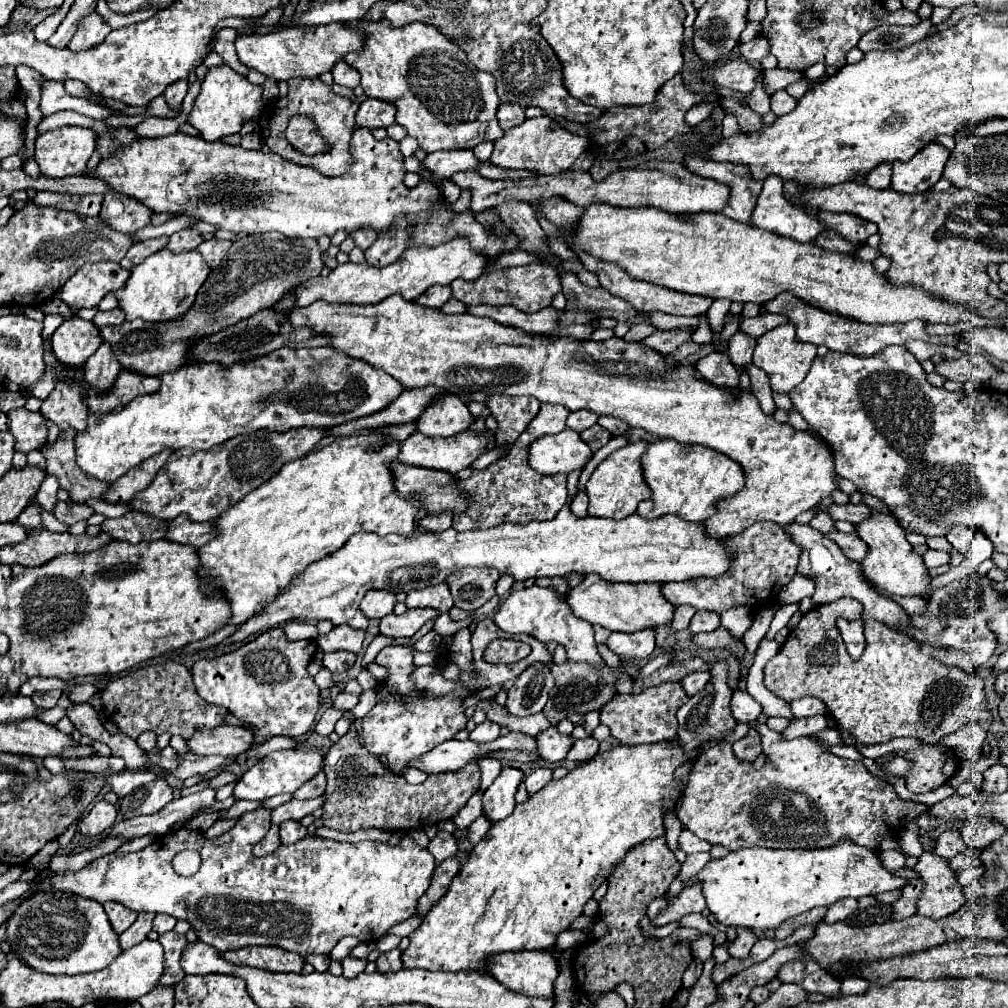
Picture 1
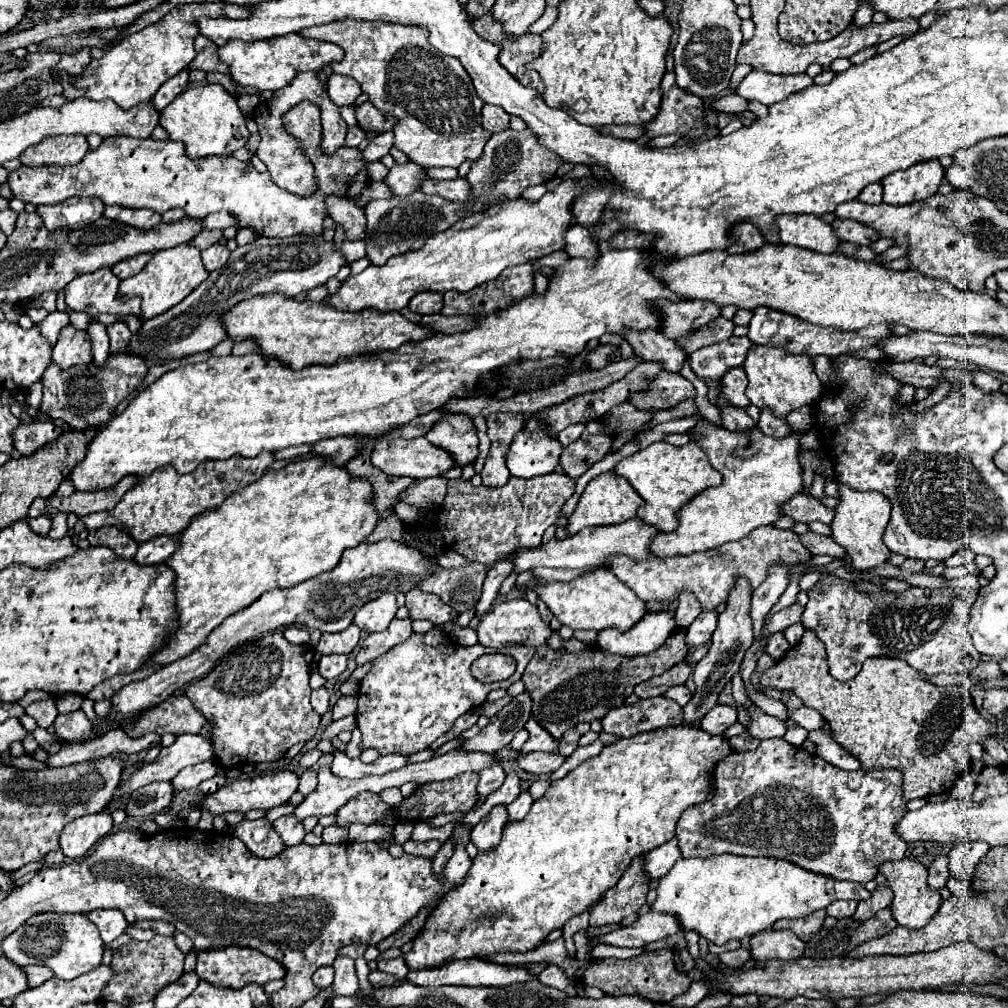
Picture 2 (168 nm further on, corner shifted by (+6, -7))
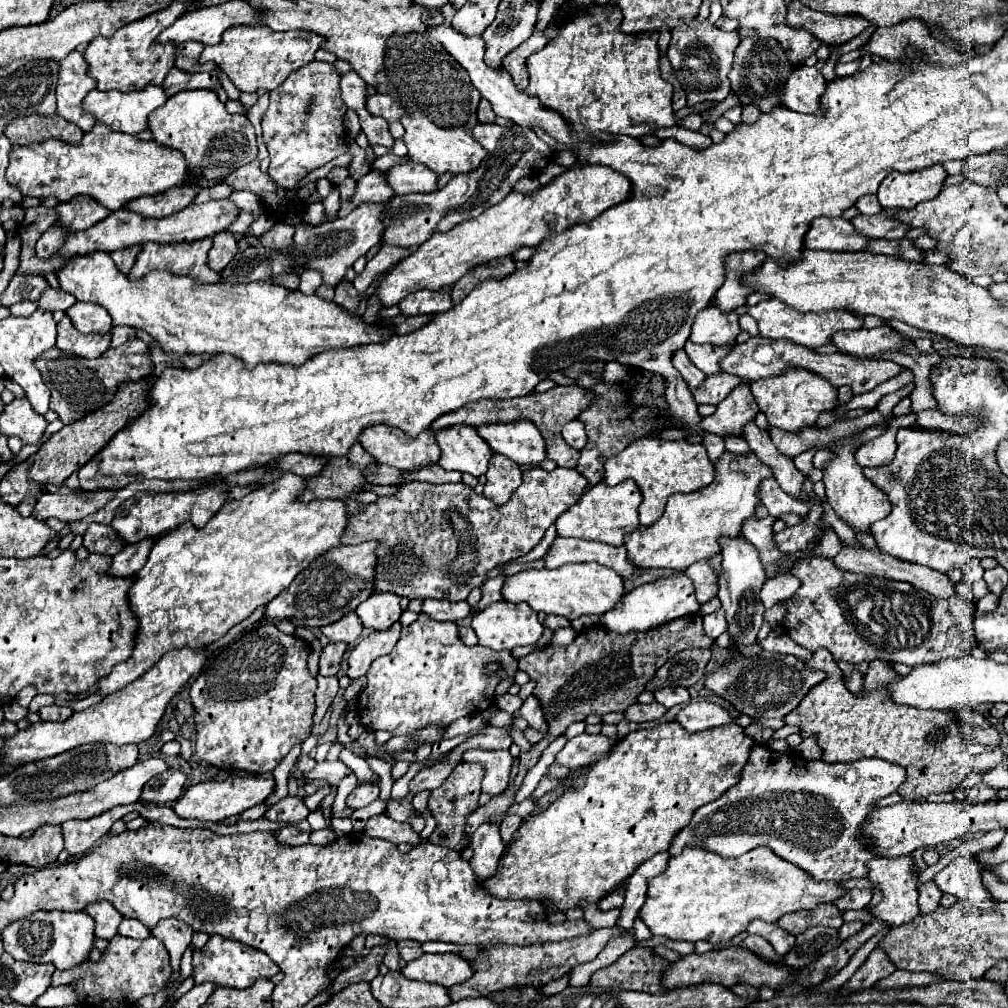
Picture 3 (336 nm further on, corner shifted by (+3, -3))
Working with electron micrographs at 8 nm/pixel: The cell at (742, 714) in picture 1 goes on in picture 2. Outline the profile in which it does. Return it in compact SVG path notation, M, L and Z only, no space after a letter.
M717 704L717 708L713 708L713 712L709 712L703 720L701 720L701 730L709 732L709 734L723 734L725 728L733 726L737 722L737 710L733 706L725 706L725 704Z

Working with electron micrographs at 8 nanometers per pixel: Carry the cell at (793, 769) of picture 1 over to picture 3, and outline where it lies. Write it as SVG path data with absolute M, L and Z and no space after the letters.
M754 746L736 786L726 790L720 798L700 806L690 824L684 826L672 840L668 852L680 854L682 848L702 848L720 856L740 856L756 846L772 848L780 858L800 866L816 880L842 882L850 878L866 878L866 862L876 856L872 848L860 838L860 824L874 810L874 802L896 792L904 782L904 768L884 762L880 758L864 758L850 764L828 764L822 760L804 760L800 754L778 754L768 746Z

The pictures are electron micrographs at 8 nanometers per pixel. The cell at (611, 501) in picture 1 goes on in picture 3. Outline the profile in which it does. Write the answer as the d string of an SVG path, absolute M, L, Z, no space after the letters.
M624 480L622 484L608 488L604 482L592 486L580 502L568 508L564 514L556 518L556 534L558 536L576 536L582 540L596 540L610 546L624 544L624 534L636 530L638 524L638 506L640 506L640 490L634 480Z

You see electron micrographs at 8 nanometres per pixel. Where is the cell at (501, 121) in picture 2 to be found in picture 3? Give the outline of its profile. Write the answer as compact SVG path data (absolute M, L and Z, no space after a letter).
M480 100L480 104L478 104L478 122L494 122L494 112L492 112L492 106L488 104L488 100Z

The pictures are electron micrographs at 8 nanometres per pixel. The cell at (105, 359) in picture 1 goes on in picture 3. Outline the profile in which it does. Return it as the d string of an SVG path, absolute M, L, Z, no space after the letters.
M72 304L66 310L66 316L78 330L94 330L94 332L108 332L112 328L112 320L104 308L96 308L94 304Z

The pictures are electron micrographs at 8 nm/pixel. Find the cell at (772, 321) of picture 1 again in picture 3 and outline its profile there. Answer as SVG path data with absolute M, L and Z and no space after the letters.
M688 342L684 346L688 358L708 376L720 374L720 358L726 356L730 350L732 348L716 348L712 344L696 344L696 342Z

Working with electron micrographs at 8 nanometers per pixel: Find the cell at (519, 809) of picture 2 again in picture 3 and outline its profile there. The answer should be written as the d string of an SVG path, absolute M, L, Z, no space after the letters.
M506 816L500 824L500 836L504 840L504 844L508 844L512 840L512 834L518 830L518 826L522 824L522 818L518 816Z

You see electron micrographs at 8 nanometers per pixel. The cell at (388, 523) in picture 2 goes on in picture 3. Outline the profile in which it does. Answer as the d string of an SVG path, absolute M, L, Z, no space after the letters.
M534 468L522 476L522 484L516 490L516 496L504 506L496 506L486 500L482 494L476 494L470 486L458 484L424 484L412 482L400 486L394 496L378 498L372 504L362 504L356 512L350 514L348 526L342 534L342 544L376 540L376 574L374 574L374 592L392 592L406 598L446 598L452 602L466 600L472 588L482 586L486 574L510 560L526 556L542 538L548 526L580 500L588 482L576 470L554 468L552 472Z

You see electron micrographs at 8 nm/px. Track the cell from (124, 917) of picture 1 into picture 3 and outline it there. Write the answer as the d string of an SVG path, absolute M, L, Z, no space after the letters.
M94 902L94 904L88 904L84 908L84 912L90 914L94 918L94 922L96 922L96 926L94 926L96 938L110 940L112 936L116 936L116 926L120 924L122 916L120 916L120 912L116 912L116 908L112 908L112 904Z

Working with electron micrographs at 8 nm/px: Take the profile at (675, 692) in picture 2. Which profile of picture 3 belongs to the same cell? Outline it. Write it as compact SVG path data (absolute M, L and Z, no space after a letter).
M664 688L664 690L656 690L654 698L656 698L656 702L660 702L666 708L690 702L690 696L688 696L686 688Z

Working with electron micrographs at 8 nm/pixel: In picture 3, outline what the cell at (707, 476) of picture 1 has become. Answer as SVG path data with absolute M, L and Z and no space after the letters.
M638 438L634 440L626 450L622 450L620 454L616 456L610 456L606 462L604 462L604 482L606 486L616 486L628 478L632 478L640 492L642 492L642 504L640 504L640 524L642 526L650 526L654 524L656 518L660 518L660 514L664 512L664 504L668 500L670 494L674 492L696 492L704 486L708 486L712 480L714 480L714 466L712 462L708 460L708 454L704 452L704 446L702 444L690 444L688 440L662 440L662 438Z

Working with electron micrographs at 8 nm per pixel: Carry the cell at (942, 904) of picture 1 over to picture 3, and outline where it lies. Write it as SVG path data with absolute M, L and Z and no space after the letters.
M900 856L900 858L872 858L868 860L868 880L872 882L872 888L880 890L882 892L882 900L878 904L874 904L870 908L872 916L874 918L880 918L882 922L886 922L888 926L900 926L912 918L916 918L920 912L918 912L918 904L916 904L916 898L918 898L918 890L916 890L916 878L918 874L912 872L912 864L914 860L910 856Z

